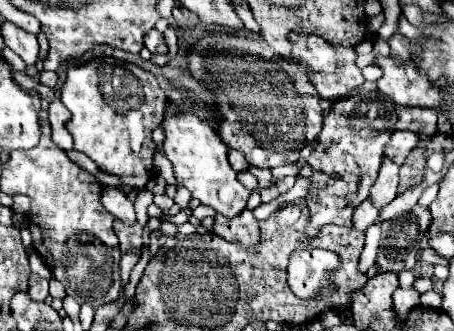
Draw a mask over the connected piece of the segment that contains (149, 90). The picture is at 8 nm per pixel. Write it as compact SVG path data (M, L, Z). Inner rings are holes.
M97 58L83 66L67 70L61 100L71 112L67 130L73 136L73 148L89 156L103 172L121 178L121 190L143 190L155 176L153 128L161 124L165 94L157 78L137 64L111 58Z

